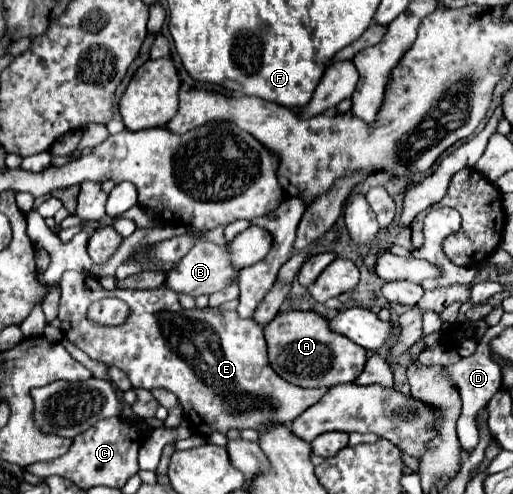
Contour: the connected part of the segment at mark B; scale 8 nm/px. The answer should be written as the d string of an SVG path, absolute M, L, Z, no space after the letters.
M198 238L194 248L178 262L178 266L172 268L170 274L166 274L164 286L168 290L174 290L176 294L190 294L192 298L198 298L200 294L212 294L226 288L226 284L230 284L236 276L238 272L228 260L226 246L216 246L212 242L206 242L204 238Z

